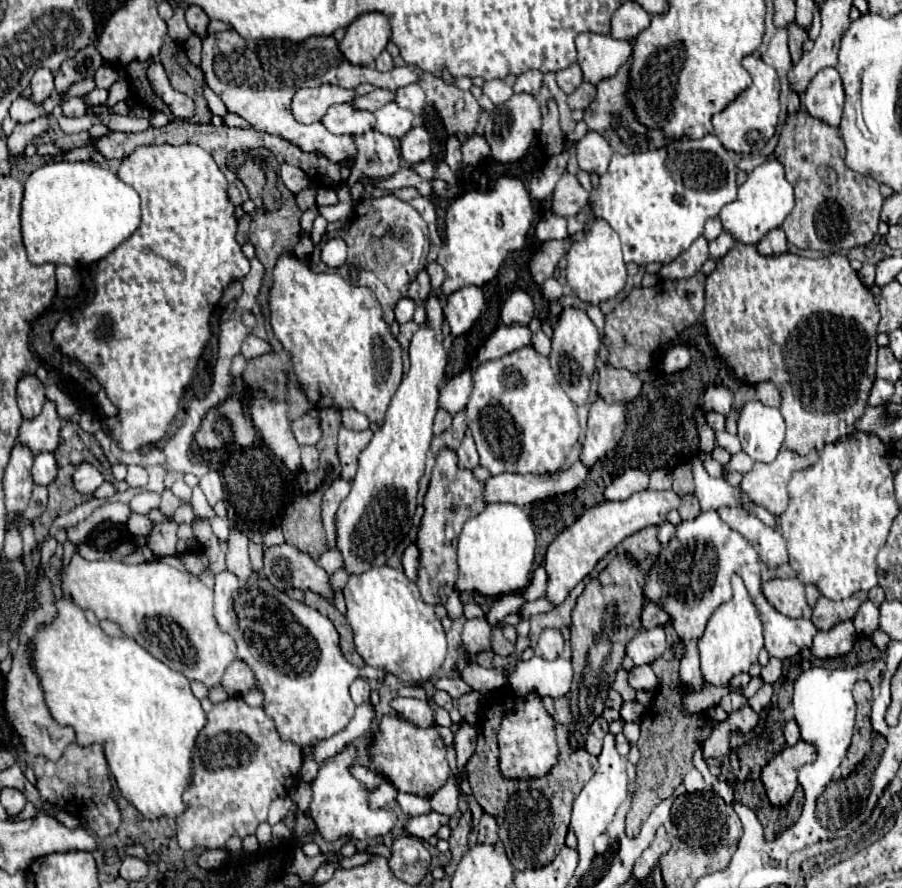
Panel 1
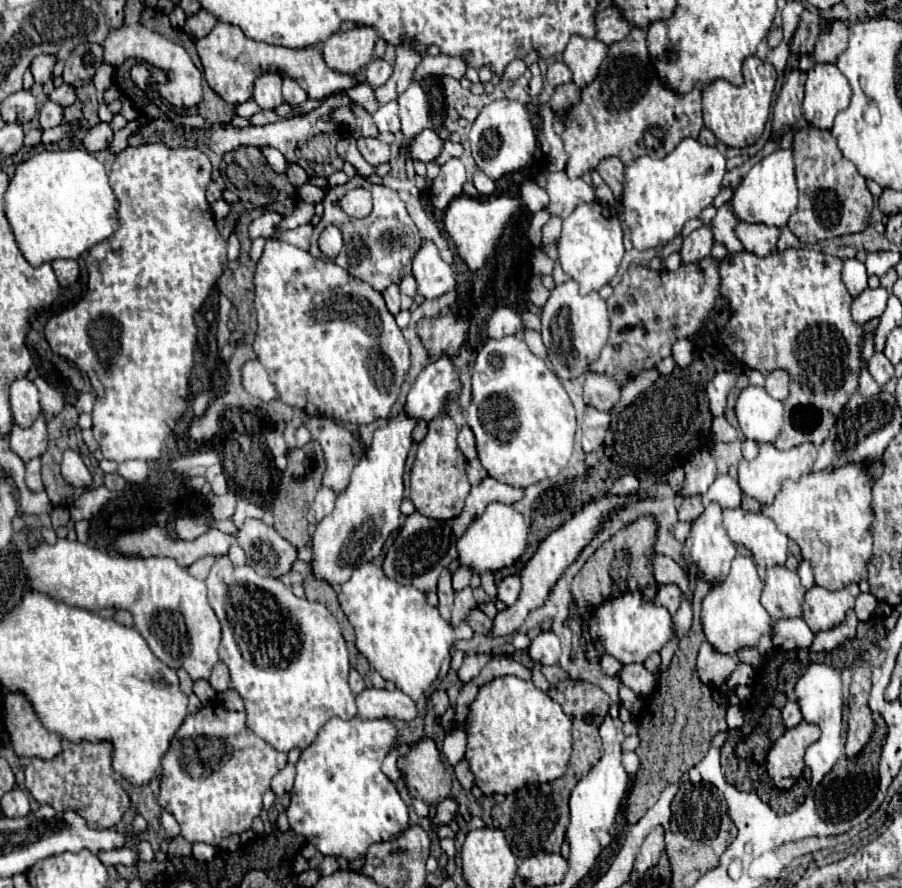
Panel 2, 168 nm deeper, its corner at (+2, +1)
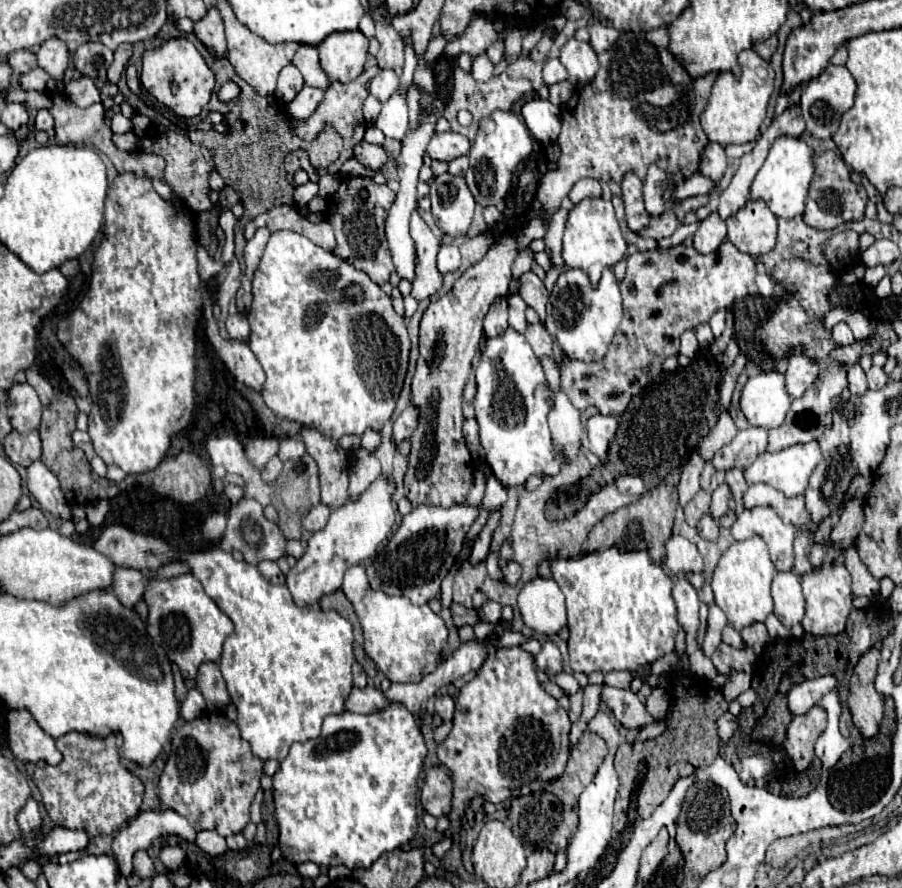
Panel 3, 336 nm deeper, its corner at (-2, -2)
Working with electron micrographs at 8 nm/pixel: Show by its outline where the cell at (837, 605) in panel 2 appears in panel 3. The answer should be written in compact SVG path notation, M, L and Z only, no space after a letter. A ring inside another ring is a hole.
M823 564L821 568L815 568L801 576L803 596L807 600L807 612L801 620L805 632L815 636L833 636L845 630L845 622L851 610L851 576L843 564Z

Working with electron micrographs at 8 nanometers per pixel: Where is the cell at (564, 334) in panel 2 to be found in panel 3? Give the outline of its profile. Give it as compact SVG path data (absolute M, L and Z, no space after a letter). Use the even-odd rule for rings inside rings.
M611 266L603 270L603 278L595 288L591 286L587 272L579 268L567 268L555 282L553 292L549 296L545 328L551 336L555 336L565 356L577 358L583 362L593 362L605 356L619 328L621 318L623 318L623 308L621 308L619 280L615 278L615 272Z

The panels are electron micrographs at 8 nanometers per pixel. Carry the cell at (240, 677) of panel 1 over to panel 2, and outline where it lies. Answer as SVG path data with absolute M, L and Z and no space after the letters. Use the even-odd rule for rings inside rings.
M219 661L209 677L209 683L215 691L227 691L227 687L231 685L231 675L227 671L227 665L223 661Z

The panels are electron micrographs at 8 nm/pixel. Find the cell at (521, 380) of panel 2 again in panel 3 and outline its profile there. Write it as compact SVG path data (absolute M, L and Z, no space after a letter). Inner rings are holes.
M507 328L497 338L485 342L477 366L475 418L481 428L481 446L485 448L487 464L503 486L525 484L533 474L553 476L563 468L563 460L555 454L547 426L553 398L541 362L523 334Z

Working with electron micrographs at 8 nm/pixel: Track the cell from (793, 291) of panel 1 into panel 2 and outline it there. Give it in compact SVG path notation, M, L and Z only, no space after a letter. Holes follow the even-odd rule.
M811 249L775 251L767 257L739 251L729 253L719 263L719 295L731 309L731 319L723 327L721 341L749 369L755 369L763 375L775 369L785 369L791 377L789 397L785 401L785 421L775 441L777 449L791 449L803 441L811 441L821 447L829 429L835 425L839 411L843 411L847 399L851 399L859 387L859 371L865 367L865 361L861 359L863 327L851 317L853 297L847 291L841 273L843 261L839 257Z

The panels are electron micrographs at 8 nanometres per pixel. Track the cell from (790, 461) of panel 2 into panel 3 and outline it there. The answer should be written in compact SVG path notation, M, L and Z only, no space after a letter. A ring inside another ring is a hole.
M807 442L807 444L795 444L789 448L783 448L777 454L771 452L763 452L759 454L759 458L745 470L745 480L747 484L757 484L757 482L765 482L769 486L773 486L775 490L783 492L785 496L797 496L797 494L805 494L807 482L811 472L815 470L815 466L821 460L821 450L817 442Z

